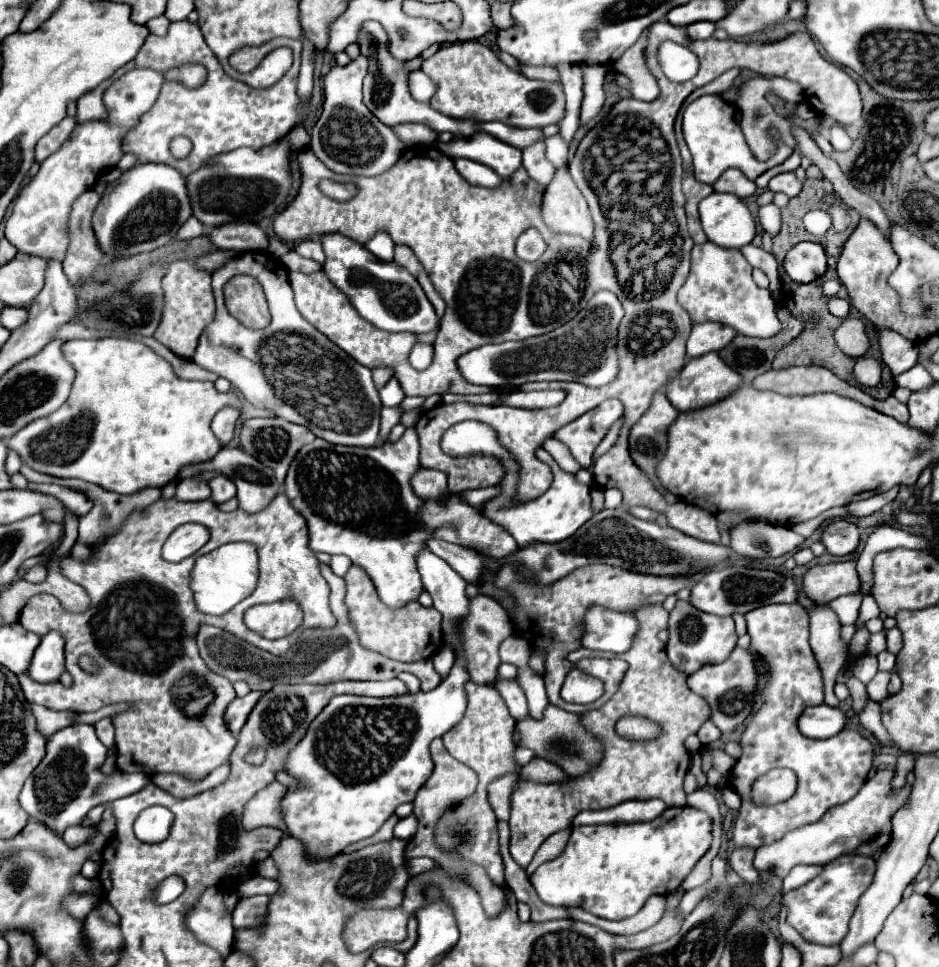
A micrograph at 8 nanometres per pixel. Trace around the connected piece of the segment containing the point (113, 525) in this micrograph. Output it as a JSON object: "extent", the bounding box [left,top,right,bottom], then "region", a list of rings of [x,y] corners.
{"extent":[20,465,162,547],"region":[[[22,465],[20,473],[22,473],[28,481],[32,481],[32,483],[56,483],[56,485],[74,487],[76,491],[84,493],[84,495],[94,503],[94,507],[90,509],[90,513],[82,517],[82,523],[80,523],[80,529],[78,529],[78,541],[86,543],[88,547],[92,547],[92,545],[100,543],[102,539],[106,539],[108,535],[112,535],[112,533],[118,529],[118,525],[120,525],[134,509],[144,509],[144,507],[148,507],[150,503],[154,503],[156,499],[160,499],[160,495],[162,495],[160,489],[154,489],[154,487],[146,487],[146,489],[136,491],[136,493],[132,493],[132,495],[120,495],[120,493],[114,493],[114,491],[106,491],[106,489],[102,489],[102,487],[96,487],[94,483],[84,483],[84,481],[78,481],[78,479],[58,479],[58,477],[50,477],[50,475],[44,475],[44,473],[38,473],[38,471],[30,469],[28,465]]]}

